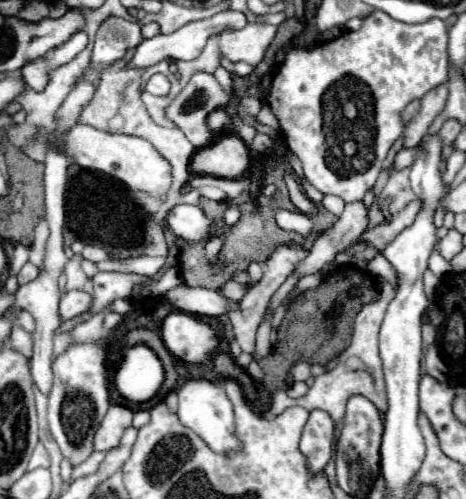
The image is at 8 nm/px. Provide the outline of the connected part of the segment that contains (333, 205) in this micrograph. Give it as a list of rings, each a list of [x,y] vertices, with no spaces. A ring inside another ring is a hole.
[[[326,195],[324,199],[322,199],[322,205],[330,211],[330,213],[334,213],[334,215],[340,215],[342,213],[342,207],[346,205],[342,199],[338,199],[336,195]]]

